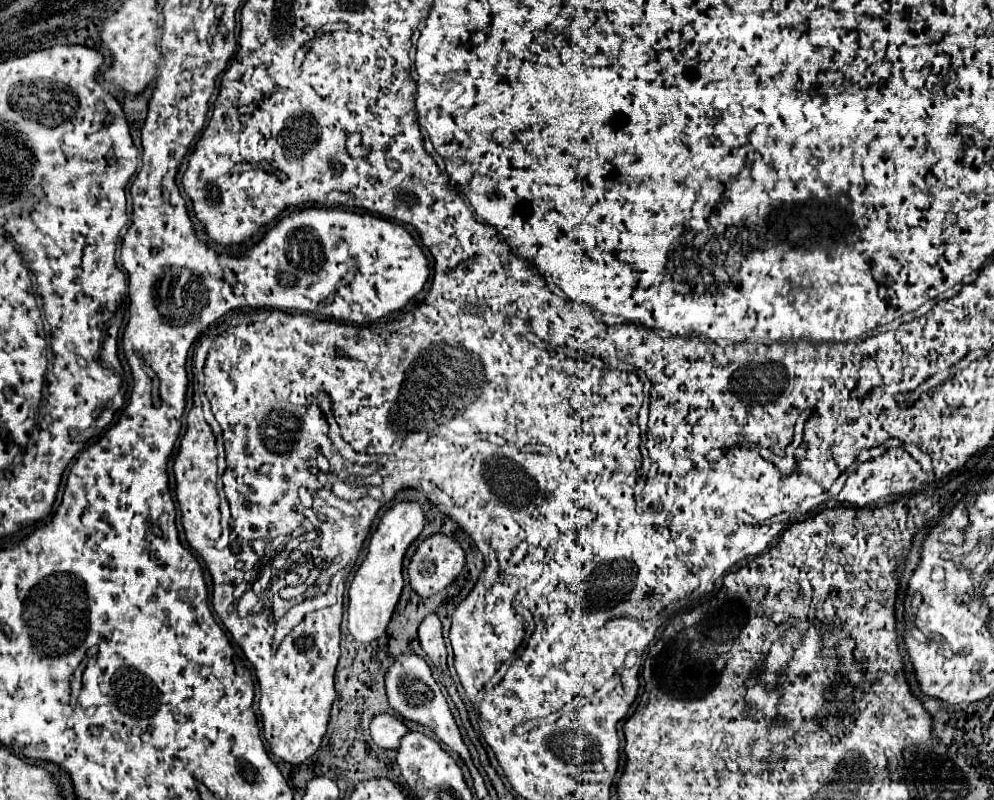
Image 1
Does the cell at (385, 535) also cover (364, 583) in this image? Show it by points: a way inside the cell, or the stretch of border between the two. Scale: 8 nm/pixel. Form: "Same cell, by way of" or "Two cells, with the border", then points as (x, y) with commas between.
Same cell, by way of (379, 558)

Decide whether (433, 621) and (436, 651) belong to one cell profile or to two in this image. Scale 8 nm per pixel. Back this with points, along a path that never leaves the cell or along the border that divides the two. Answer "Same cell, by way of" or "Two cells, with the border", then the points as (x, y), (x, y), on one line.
Same cell, by way of (435, 636)

